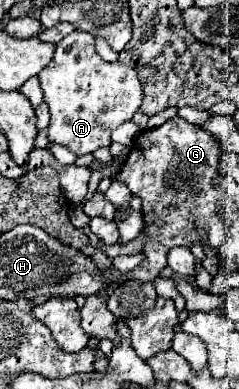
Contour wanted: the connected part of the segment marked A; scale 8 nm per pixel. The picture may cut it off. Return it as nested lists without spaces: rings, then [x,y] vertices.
[[[81,30],[71,32],[57,44],[55,56],[39,74],[39,80],[45,94],[43,100],[51,112],[49,140],[63,144],[77,156],[109,146],[109,134],[125,120],[131,120],[143,102],[137,72],[119,62],[105,62],[95,52],[93,36]]]

